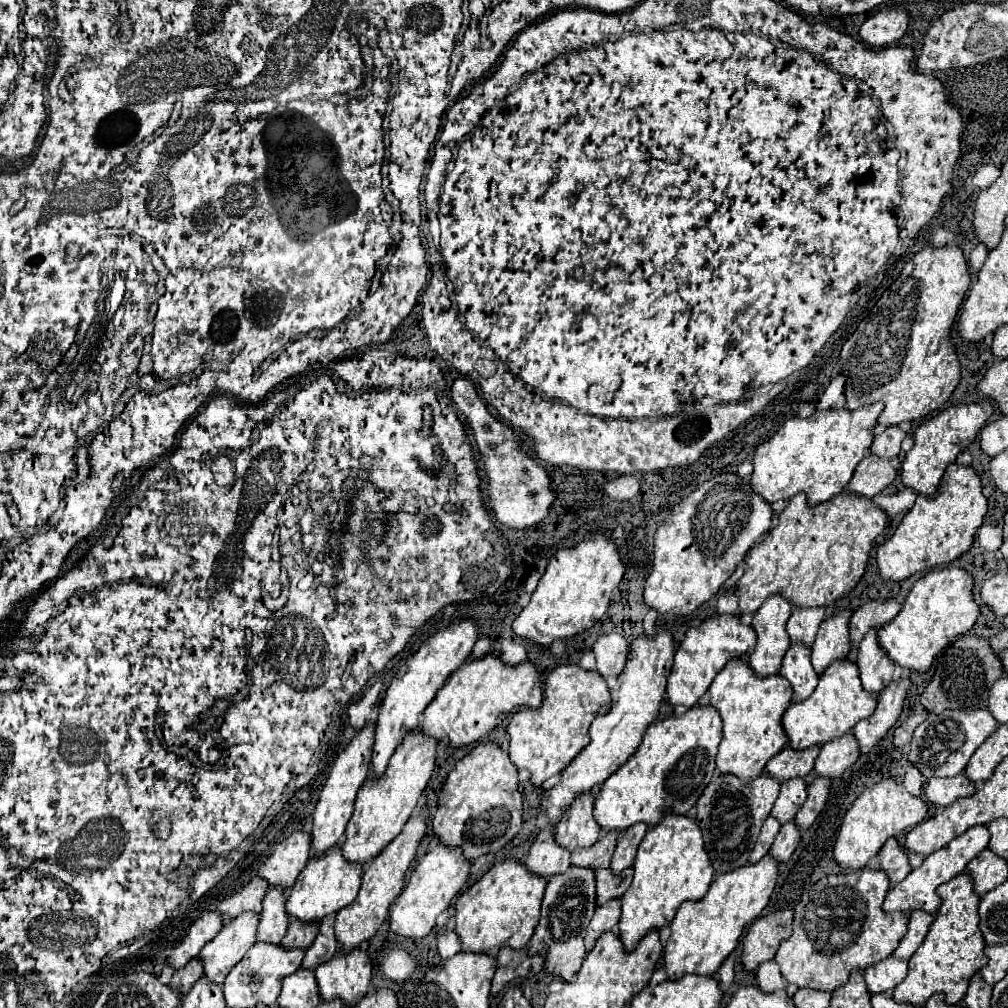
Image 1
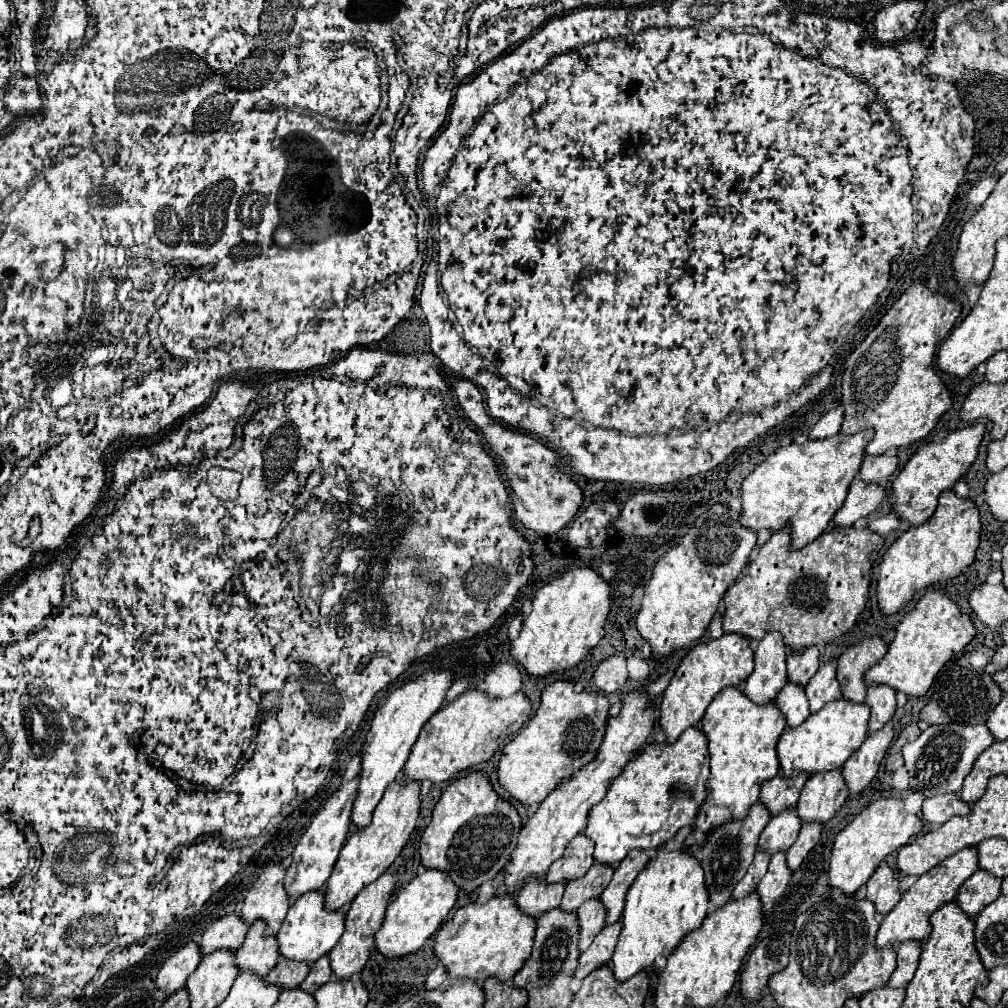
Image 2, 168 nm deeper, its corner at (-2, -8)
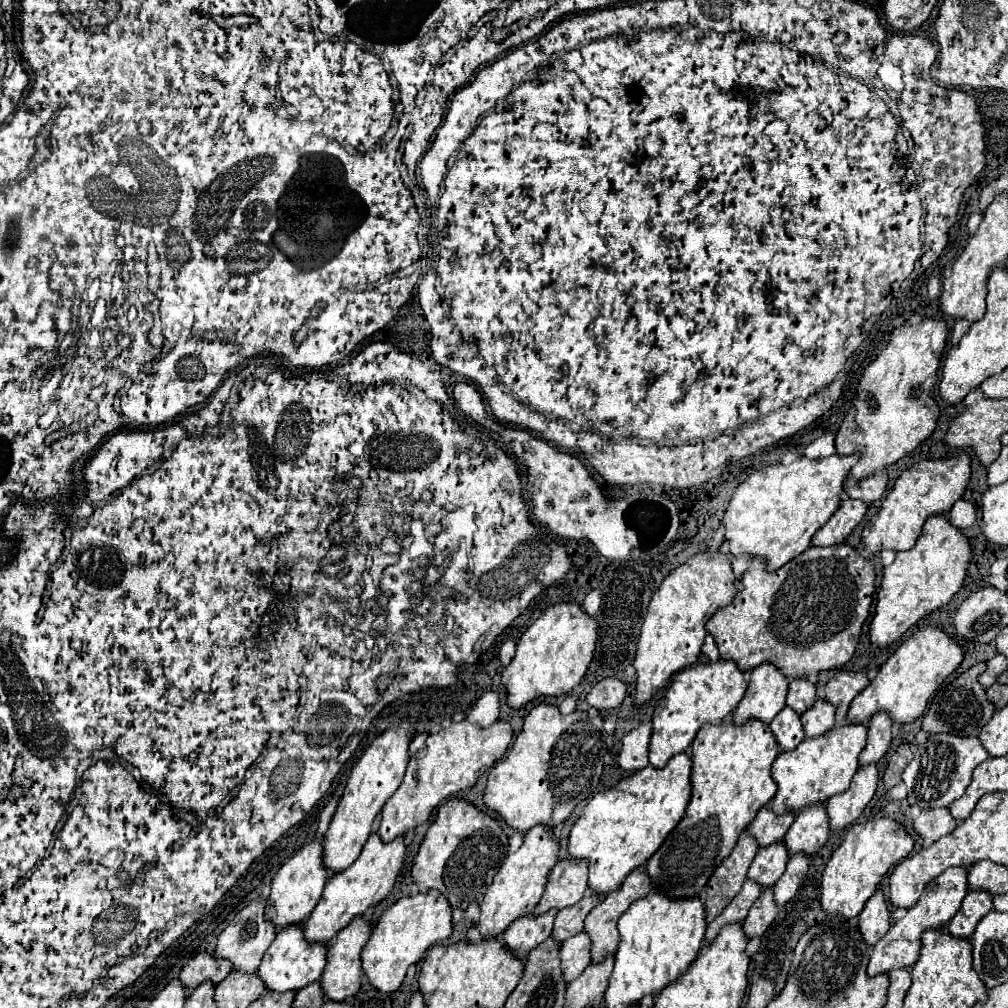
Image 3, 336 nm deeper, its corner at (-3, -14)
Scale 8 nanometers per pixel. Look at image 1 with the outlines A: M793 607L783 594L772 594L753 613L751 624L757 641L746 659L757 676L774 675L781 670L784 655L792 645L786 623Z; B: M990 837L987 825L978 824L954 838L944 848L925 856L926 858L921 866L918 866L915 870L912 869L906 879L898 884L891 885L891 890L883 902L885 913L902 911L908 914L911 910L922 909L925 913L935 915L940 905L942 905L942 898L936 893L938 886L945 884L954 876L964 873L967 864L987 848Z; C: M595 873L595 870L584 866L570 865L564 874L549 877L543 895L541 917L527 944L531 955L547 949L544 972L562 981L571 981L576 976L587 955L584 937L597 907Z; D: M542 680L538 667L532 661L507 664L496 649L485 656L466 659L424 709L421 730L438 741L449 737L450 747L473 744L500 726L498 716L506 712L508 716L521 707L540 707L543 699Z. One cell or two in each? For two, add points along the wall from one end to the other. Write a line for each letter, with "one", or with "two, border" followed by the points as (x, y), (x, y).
A: one
B: one
C: one
D: one

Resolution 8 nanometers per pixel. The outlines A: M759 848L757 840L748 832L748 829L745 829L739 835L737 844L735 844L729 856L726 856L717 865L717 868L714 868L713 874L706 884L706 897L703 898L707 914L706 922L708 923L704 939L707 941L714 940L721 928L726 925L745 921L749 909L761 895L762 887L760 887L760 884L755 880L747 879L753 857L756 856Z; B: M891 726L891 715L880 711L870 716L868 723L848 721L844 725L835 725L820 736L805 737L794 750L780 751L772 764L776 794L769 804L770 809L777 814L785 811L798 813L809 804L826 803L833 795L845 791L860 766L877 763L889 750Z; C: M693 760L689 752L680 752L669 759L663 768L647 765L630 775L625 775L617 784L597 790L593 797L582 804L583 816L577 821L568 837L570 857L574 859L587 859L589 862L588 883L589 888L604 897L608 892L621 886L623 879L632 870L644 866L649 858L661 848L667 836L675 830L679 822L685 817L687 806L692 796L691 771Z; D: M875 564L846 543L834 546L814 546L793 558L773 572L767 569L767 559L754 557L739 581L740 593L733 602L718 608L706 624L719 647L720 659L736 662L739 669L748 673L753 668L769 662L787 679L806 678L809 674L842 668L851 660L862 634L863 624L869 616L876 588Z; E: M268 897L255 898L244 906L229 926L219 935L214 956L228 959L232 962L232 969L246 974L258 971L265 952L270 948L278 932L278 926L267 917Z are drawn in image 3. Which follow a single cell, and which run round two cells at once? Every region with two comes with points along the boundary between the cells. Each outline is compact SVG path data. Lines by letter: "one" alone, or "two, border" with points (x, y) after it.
A: two, border (746, 878), (740, 890), (708, 923)
B: two, border (866, 723), (868, 731), (865, 744), (858, 755), (859, 767)
C: one
D: one
E: one

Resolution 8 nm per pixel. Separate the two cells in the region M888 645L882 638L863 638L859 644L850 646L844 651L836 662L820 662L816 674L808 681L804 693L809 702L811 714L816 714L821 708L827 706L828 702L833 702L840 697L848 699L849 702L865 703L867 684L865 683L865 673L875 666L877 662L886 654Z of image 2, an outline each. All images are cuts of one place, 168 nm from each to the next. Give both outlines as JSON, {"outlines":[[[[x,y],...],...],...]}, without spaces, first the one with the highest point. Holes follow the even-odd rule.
{"outlines":[[[[863,638],[859,644],[850,646],[844,651],[836,661],[836,679],[838,680],[842,698],[849,702],[865,703],[867,684],[865,683],[865,673],[875,666],[877,662],[886,654],[888,645],[882,638]]],[[[820,662],[816,674],[808,681],[804,693],[809,702],[811,714],[816,714],[821,708],[842,697],[838,680],[836,679],[836,662]]]]}

